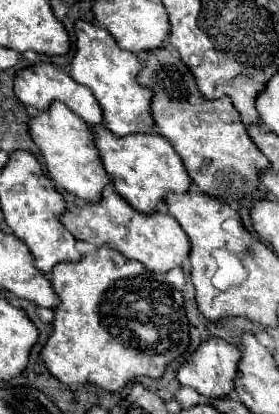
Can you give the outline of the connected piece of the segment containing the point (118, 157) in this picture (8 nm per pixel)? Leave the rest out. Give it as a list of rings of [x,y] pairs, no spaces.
[[[94,125],[96,147],[102,155],[102,163],[112,177],[114,189],[140,213],[152,215],[158,211],[158,203],[164,203],[168,193],[188,193],[192,187],[192,179],[180,161],[178,153],[170,147],[170,143],[162,135],[144,135],[134,133],[126,137],[114,137],[102,125]]]

